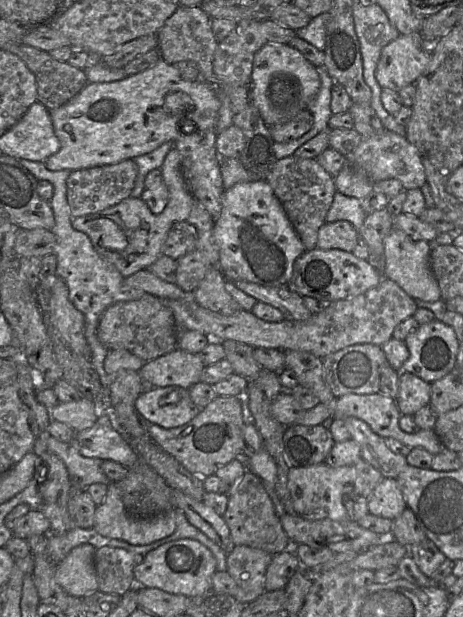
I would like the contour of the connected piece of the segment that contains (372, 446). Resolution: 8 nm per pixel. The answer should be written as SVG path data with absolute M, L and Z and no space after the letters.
M354 416L343 419L351 438L361 448L361 457L383 477L396 479L408 466L406 457L394 453L385 443L385 439L376 434L366 422Z

